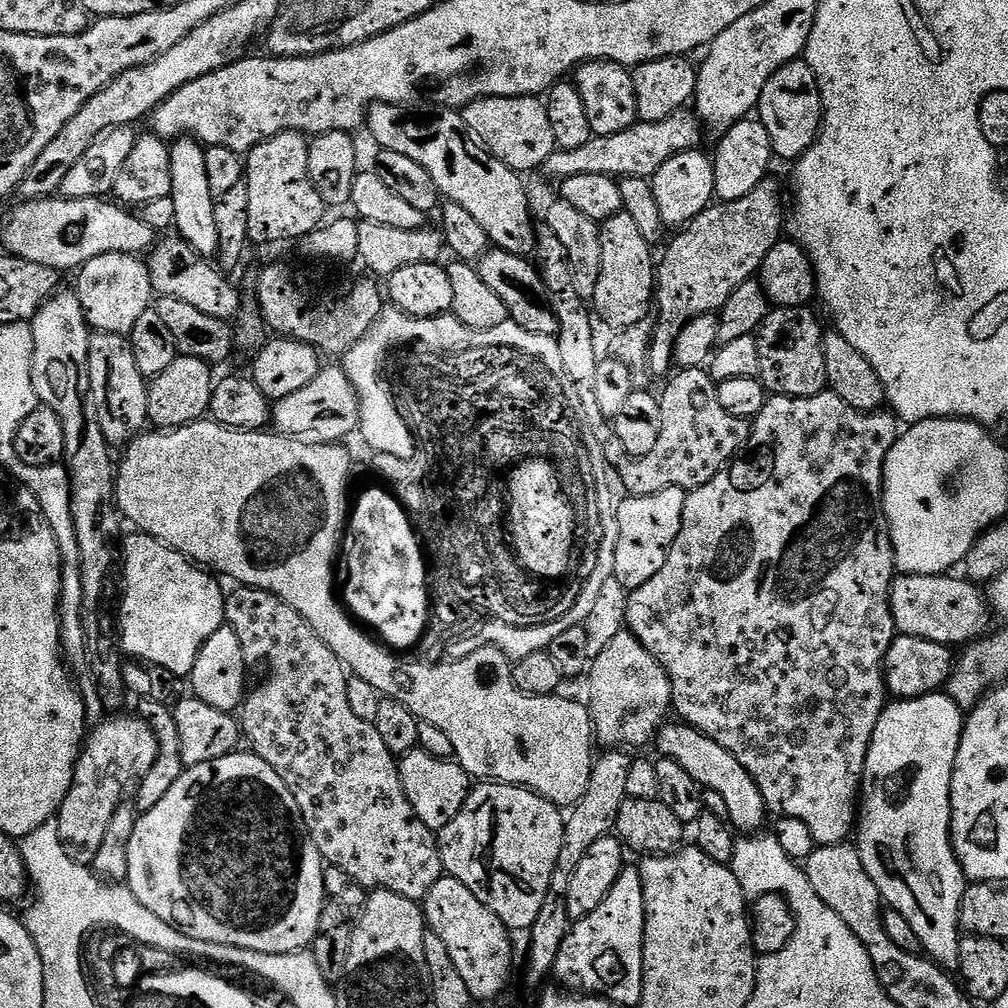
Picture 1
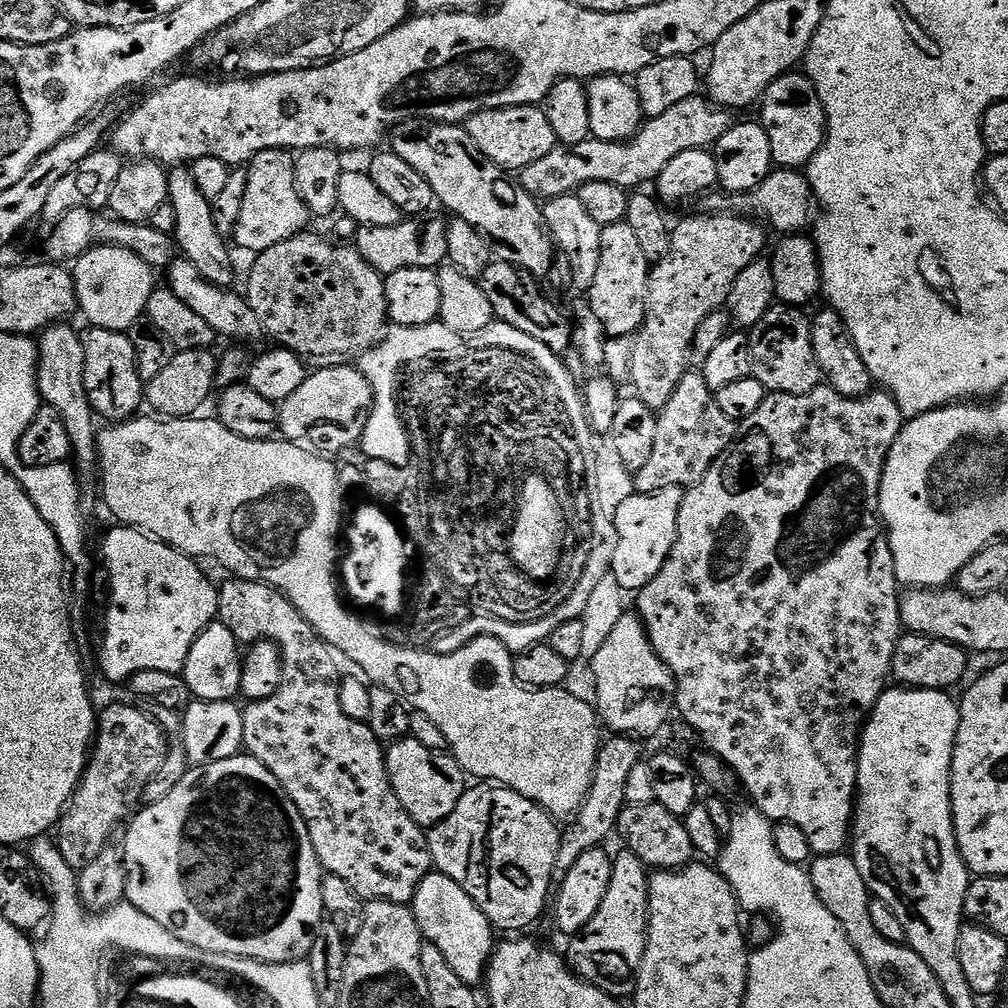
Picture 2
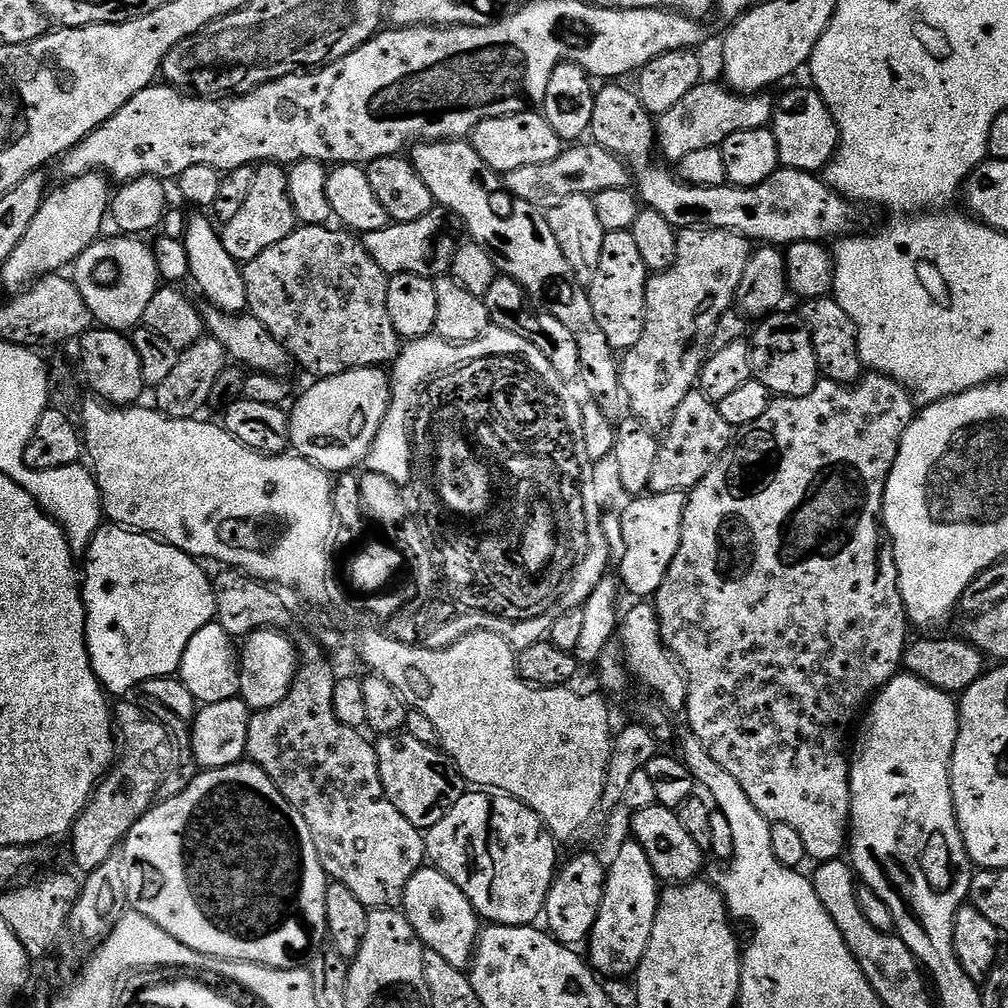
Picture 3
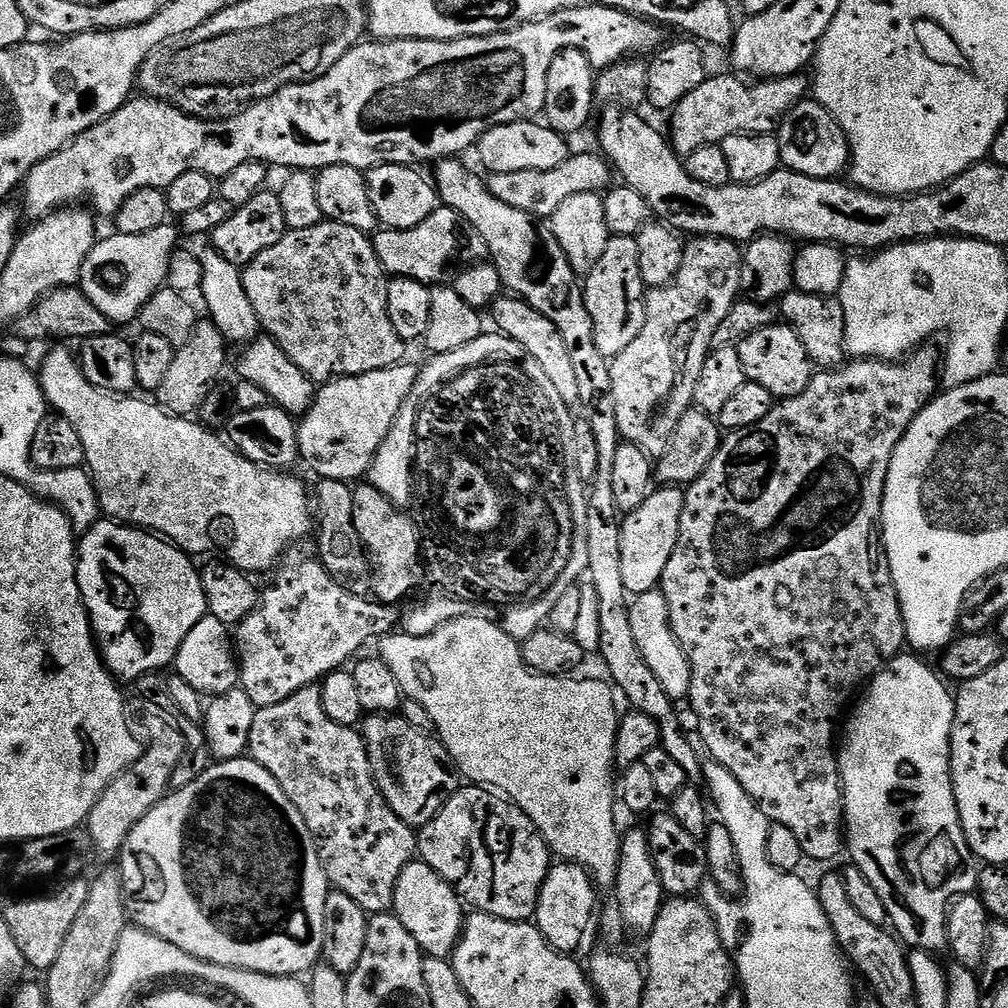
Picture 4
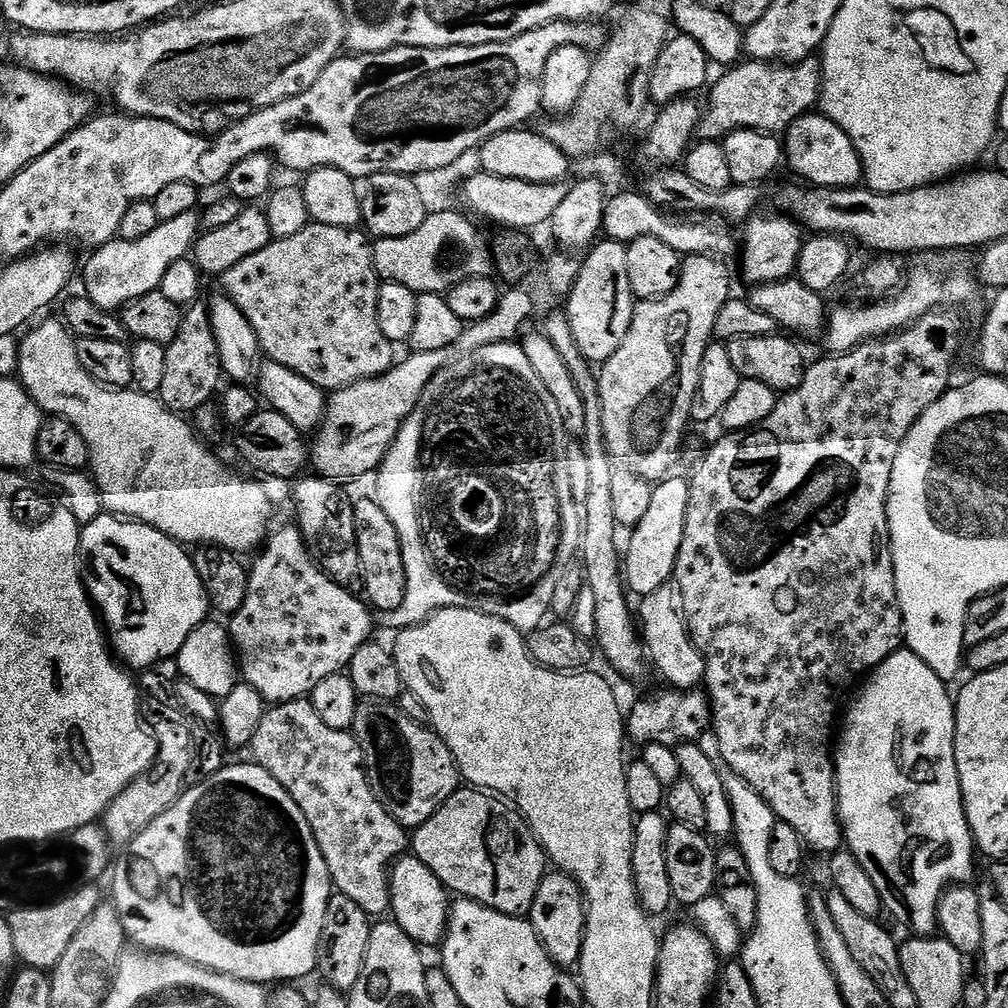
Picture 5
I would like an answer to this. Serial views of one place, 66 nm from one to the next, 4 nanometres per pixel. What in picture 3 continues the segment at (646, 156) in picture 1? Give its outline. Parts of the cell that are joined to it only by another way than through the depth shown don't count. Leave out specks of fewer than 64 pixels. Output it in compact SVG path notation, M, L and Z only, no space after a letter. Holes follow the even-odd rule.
M702 82L655 121L656 146L659 155L665 156L665 161L679 162L686 158L686 154L694 154L694 150L719 148L730 134L738 134L738 130L769 127L775 112L773 97L768 97L768 94L741 94L720 82ZM576 142L565 147L550 162L538 162L538 166L518 166L518 170L510 170L503 173L504 187L509 194L522 202L530 202L530 206L547 210L558 206L558 202L566 202L566 198L574 198L574 194L593 197L602 190L618 190L629 187L633 183L634 177L624 161L619 160L610 150L606 150L601 144L595 142Z

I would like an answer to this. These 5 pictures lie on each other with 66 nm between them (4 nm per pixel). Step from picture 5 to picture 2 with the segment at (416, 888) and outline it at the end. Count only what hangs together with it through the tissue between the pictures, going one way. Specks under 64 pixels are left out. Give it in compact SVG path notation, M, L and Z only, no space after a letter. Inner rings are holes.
M433 870L426 878L422 878L410 907L420 927L421 937L442 950L442 958L450 962L454 974L458 974L462 982L479 985L479 980L481 983L485 979L498 940L492 937L492 923L486 914L482 914L474 898L470 898L470 894L466 894L466 890L462 890L454 878Z

